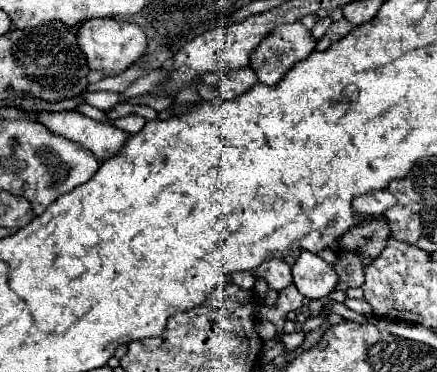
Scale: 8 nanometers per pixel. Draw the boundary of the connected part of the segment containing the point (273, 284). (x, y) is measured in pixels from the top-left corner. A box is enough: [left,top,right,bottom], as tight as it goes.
[257,259,293,291]

